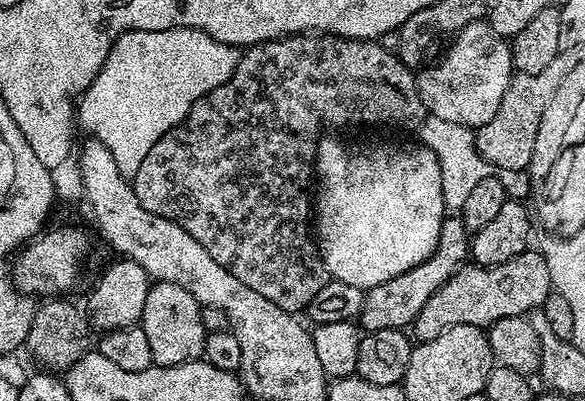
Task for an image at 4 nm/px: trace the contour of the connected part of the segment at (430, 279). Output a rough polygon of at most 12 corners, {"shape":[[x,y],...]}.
{"shape":[[441,224],[423,264],[366,293],[362,331],[405,330],[466,265],[471,233]]}

